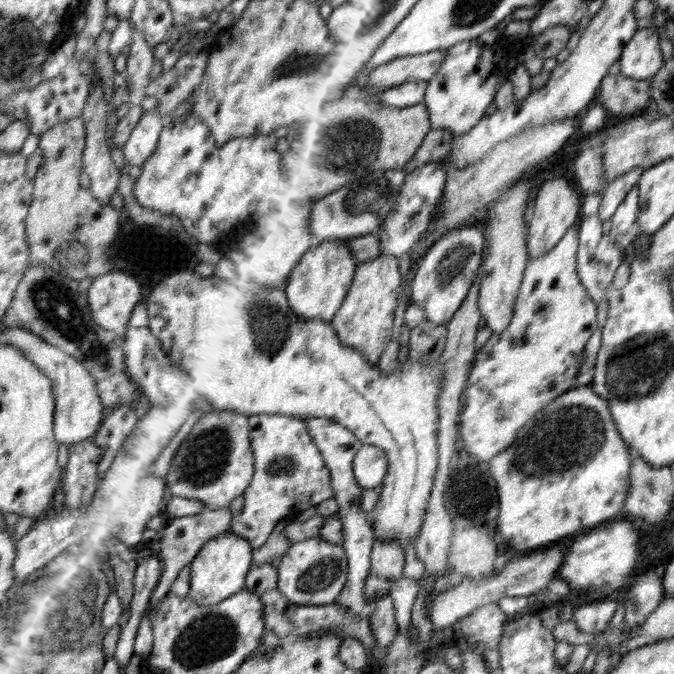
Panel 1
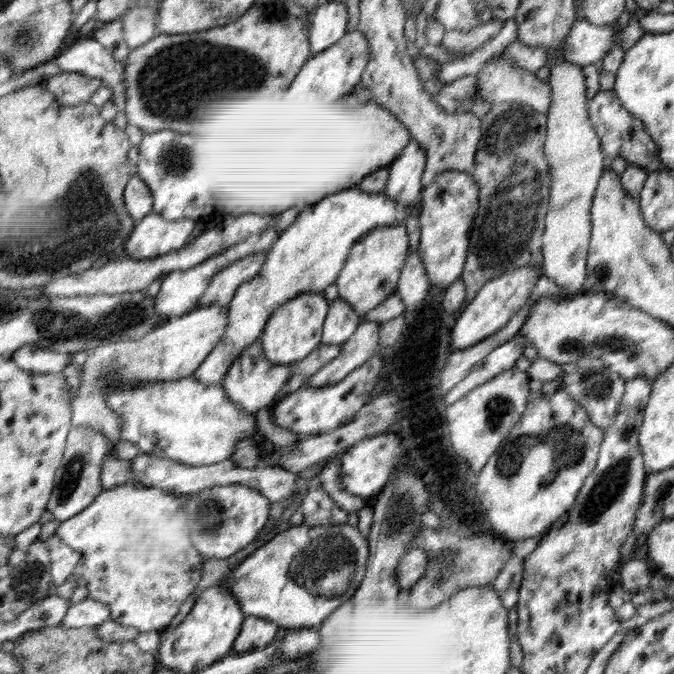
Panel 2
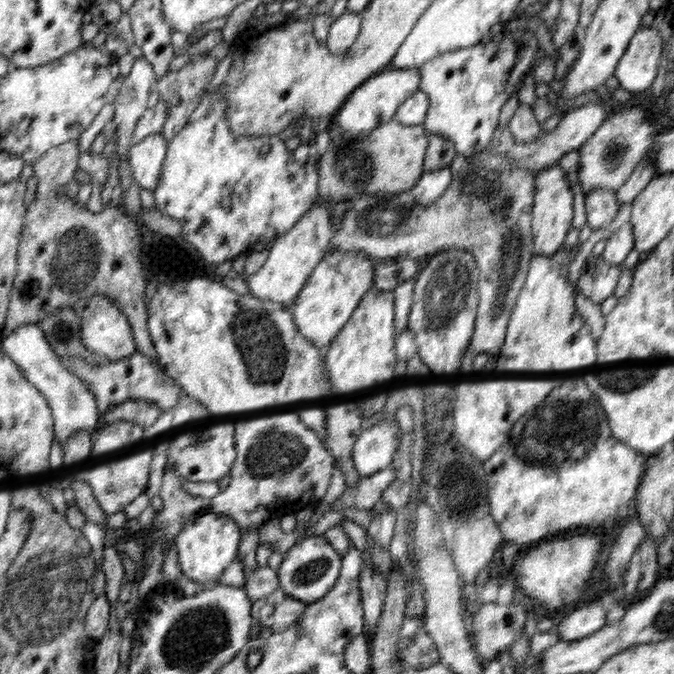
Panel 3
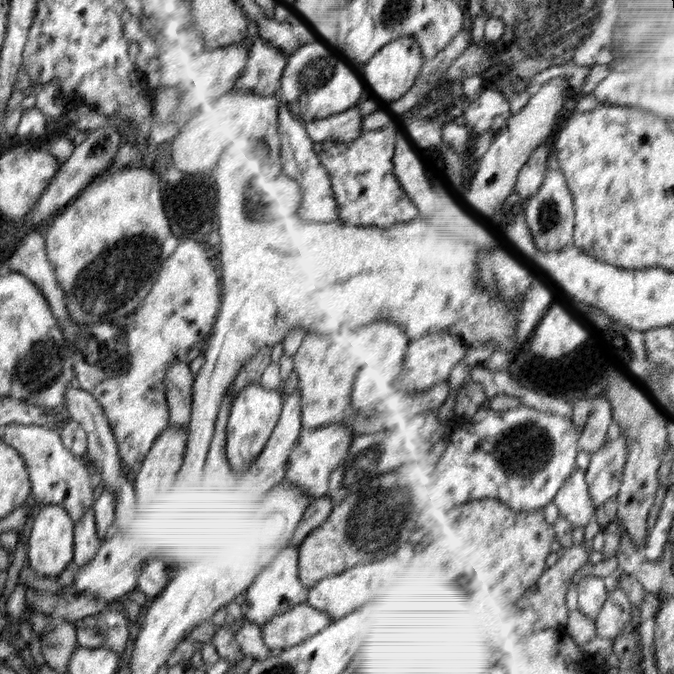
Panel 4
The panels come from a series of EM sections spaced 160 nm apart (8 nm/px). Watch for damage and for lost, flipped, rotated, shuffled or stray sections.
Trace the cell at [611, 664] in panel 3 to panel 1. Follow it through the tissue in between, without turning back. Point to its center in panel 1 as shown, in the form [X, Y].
[655, 672]

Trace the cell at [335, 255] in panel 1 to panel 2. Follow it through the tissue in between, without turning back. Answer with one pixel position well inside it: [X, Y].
[292, 333]

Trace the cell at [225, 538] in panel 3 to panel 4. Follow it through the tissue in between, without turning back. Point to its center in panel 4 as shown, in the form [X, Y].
[390, 72]

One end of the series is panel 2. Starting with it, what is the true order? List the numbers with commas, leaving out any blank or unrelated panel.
2, 4, 1, 3

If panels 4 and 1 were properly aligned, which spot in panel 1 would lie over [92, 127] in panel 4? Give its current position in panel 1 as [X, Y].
[549, 589]

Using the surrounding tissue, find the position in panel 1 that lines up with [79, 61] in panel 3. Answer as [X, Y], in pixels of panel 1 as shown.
[75, 60]

